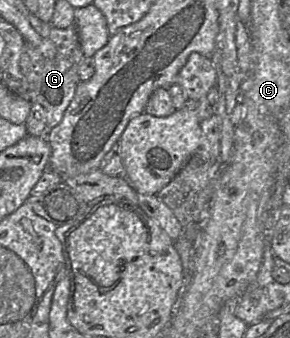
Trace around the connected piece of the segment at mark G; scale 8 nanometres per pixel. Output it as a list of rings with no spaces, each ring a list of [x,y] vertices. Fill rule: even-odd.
[[[50,23],[46,24],[50,26],[48,38],[55,46],[55,57],[53,59],[45,58],[35,48],[24,41],[24,47],[20,58],[22,71],[26,75],[27,81],[29,81],[29,83],[34,87],[35,91],[35,97],[32,97],[31,99],[30,112],[24,125],[27,128],[28,135],[41,138],[47,138],[51,130],[61,122],[64,112],[73,99],[77,86],[81,82],[78,75],[78,69],[82,59],[84,58],[78,32],[74,25],[65,29],[59,29],[51,26]]]

